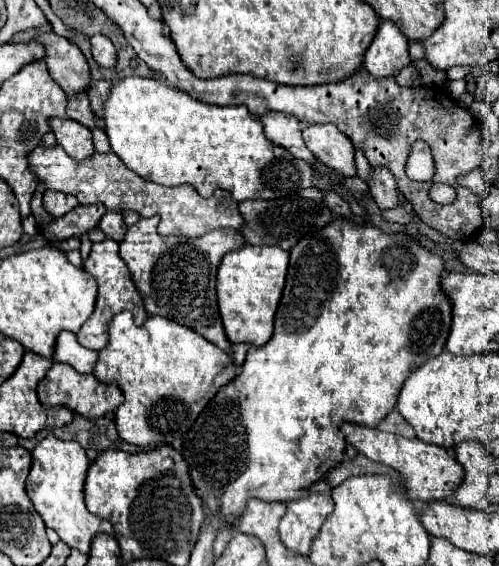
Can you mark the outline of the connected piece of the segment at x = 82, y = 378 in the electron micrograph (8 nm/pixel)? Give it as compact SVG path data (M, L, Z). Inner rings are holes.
M54 362L44 380L38 384L38 398L44 406L64 406L84 418L102 418L106 414L114 414L124 402L124 396L116 384L102 384L92 374L80 374L62 362Z

